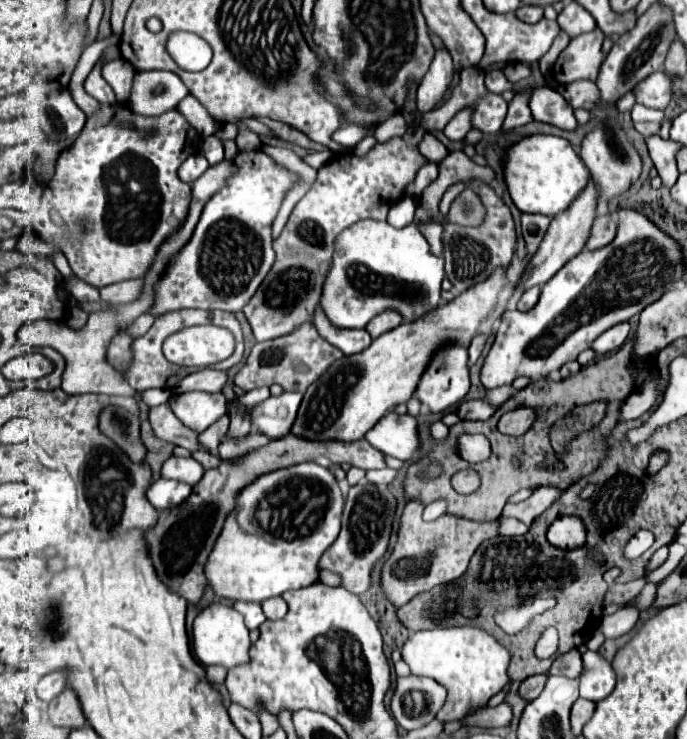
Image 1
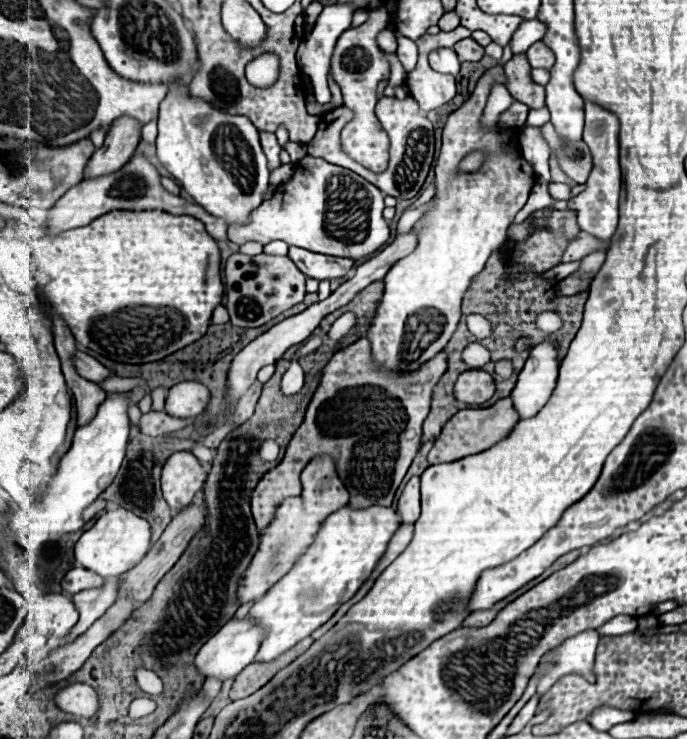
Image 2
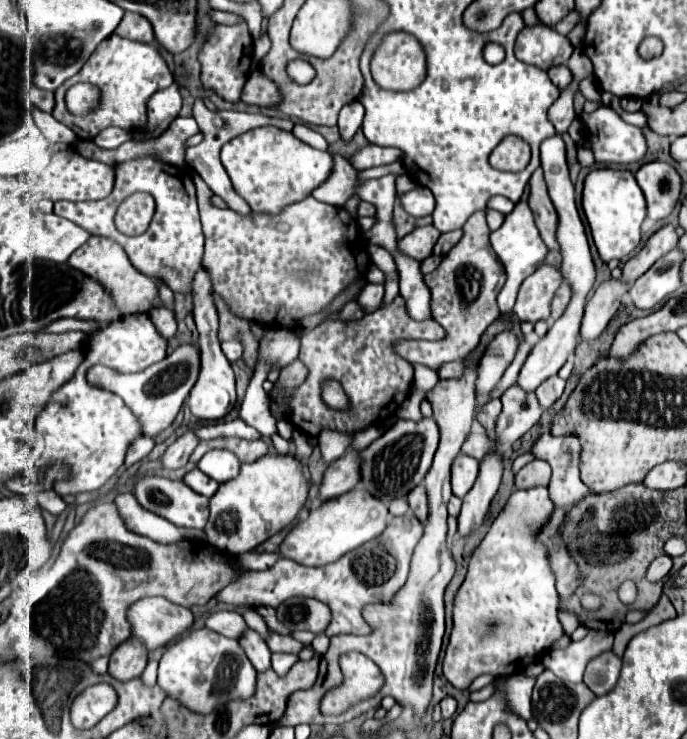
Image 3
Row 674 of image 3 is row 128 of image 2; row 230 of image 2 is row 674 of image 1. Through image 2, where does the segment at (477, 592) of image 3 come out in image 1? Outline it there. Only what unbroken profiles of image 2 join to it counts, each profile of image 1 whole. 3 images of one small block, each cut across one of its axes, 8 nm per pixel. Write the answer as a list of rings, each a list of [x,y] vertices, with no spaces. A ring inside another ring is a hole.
[[[432,628],[414,632],[402,646],[402,660],[410,666],[412,674],[434,678],[448,690],[446,702],[436,714],[440,722],[452,722],[464,718],[470,710],[478,710],[488,704],[492,696],[504,690],[508,684],[506,668],[510,654],[480,628]]]

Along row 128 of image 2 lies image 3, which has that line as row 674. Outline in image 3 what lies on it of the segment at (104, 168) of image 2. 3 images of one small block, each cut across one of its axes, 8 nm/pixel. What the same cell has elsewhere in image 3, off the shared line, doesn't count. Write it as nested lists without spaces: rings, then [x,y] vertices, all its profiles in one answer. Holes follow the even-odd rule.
[[[126,640],[122,642],[112,654],[108,664],[108,674],[116,680],[134,680],[138,678],[148,662],[148,652],[140,640]]]

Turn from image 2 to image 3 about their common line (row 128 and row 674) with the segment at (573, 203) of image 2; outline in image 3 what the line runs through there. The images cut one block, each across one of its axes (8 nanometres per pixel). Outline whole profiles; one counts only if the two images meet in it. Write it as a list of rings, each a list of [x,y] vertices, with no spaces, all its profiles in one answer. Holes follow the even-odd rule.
[[[612,650],[600,654],[594,660],[590,660],[590,664],[584,672],[584,684],[596,696],[602,696],[614,688],[618,674],[620,674],[620,666],[622,666],[622,662],[618,656],[614,656]]]

